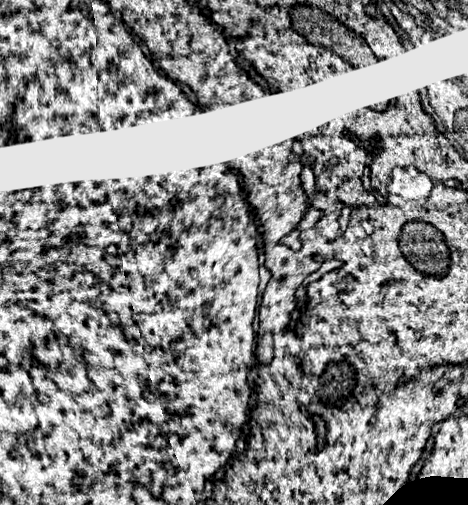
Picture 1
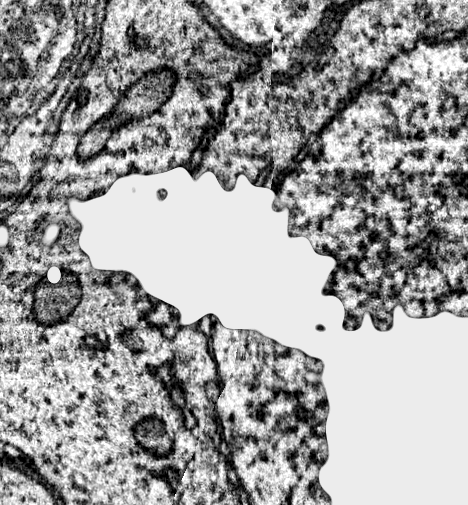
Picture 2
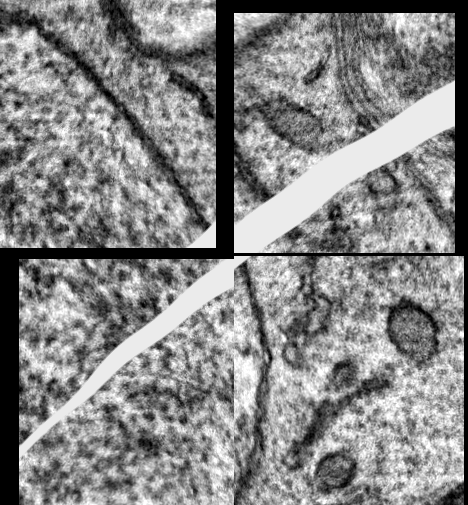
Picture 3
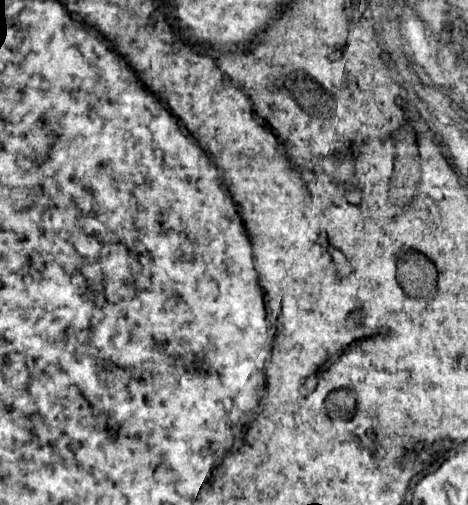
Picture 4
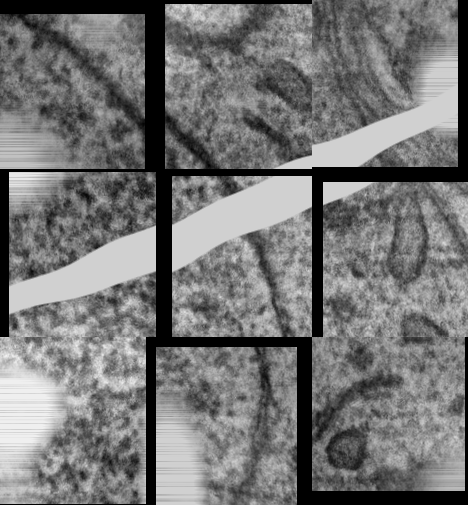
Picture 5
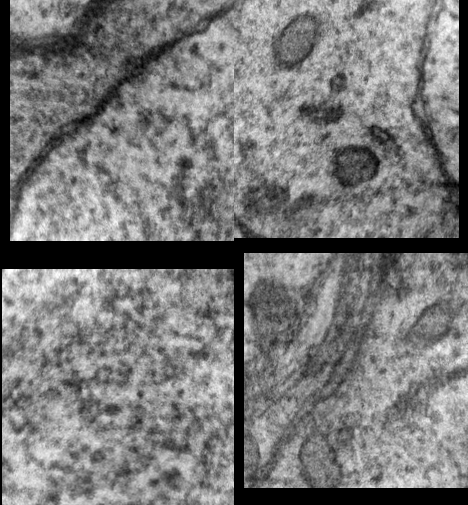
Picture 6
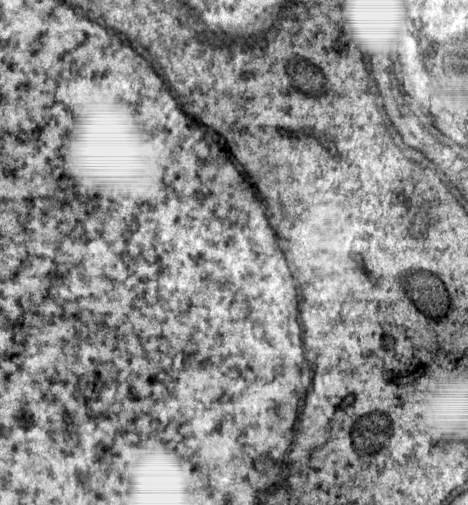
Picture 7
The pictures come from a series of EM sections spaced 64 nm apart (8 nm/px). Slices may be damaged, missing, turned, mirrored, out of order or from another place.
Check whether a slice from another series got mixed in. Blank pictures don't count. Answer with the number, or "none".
none

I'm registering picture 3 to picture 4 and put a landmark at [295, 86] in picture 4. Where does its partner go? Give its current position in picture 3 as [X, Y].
[269, 107]

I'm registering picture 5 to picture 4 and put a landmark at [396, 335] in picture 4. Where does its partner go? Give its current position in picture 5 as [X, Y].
[397, 380]

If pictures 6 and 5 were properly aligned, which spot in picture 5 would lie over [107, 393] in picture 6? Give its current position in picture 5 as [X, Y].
[124, 382]

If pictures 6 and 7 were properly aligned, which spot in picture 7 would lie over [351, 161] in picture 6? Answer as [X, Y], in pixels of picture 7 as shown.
[373, 428]

